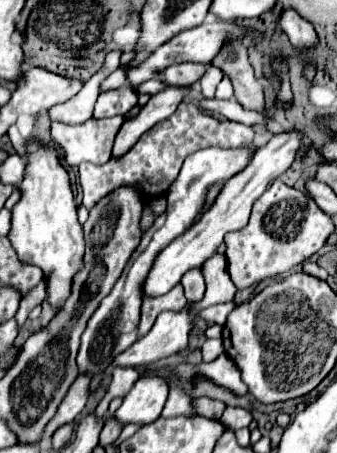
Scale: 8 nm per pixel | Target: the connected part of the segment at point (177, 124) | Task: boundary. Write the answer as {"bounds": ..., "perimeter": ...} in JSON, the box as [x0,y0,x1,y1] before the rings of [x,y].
{"bounds":[78,103,254,209],"perimeter":[[[180,103],[174,115],[170,115],[166,121],[160,121],[150,131],[146,131],[124,157],[110,159],[104,165],[92,165],[92,163],[80,165],[78,181],[82,179],[84,207],[92,209],[98,199],[102,199],[104,195],[108,195],[112,189],[120,185],[132,185],[146,197],[166,195],[184,159],[194,151],[204,147],[242,147],[242,145],[254,147],[252,127],[234,123],[234,121],[220,121],[200,111],[194,103]]]}

